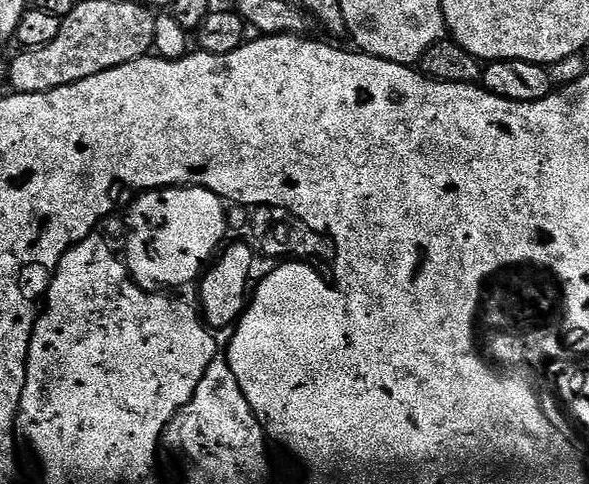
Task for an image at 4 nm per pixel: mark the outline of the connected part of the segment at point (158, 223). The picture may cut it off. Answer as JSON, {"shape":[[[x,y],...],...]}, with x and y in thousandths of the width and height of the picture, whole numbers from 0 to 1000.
{"shape":[[[323,382],[251,390],[229,413],[219,438],[212,539],[234,587],[275,595],[282,583],[316,583],[346,564],[351,537],[384,490],[375,411],[351,386]]]}

